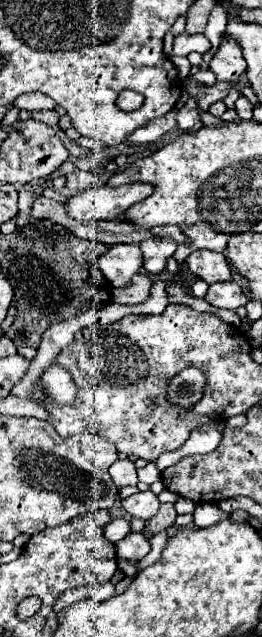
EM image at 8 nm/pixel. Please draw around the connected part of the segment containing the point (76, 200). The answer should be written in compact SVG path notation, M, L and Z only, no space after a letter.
M133 182L125 186L99 186L75 194L65 204L67 214L75 220L115 220L133 204L153 194L153 184Z

